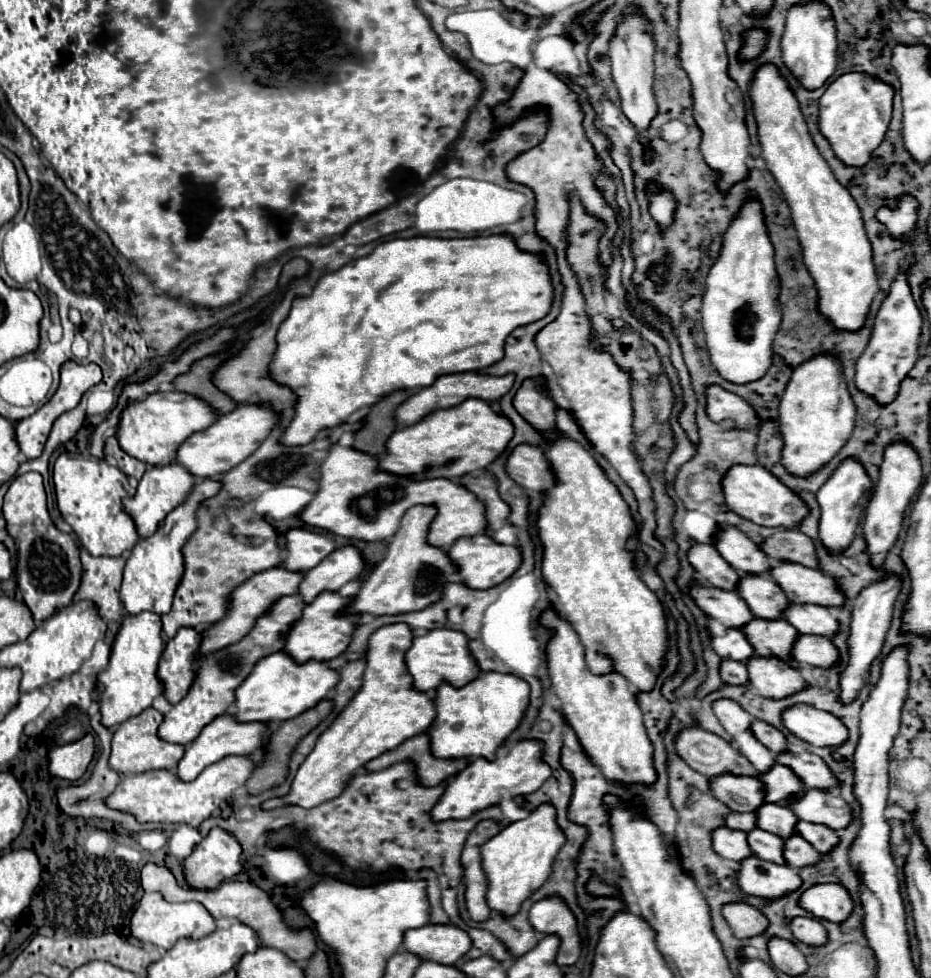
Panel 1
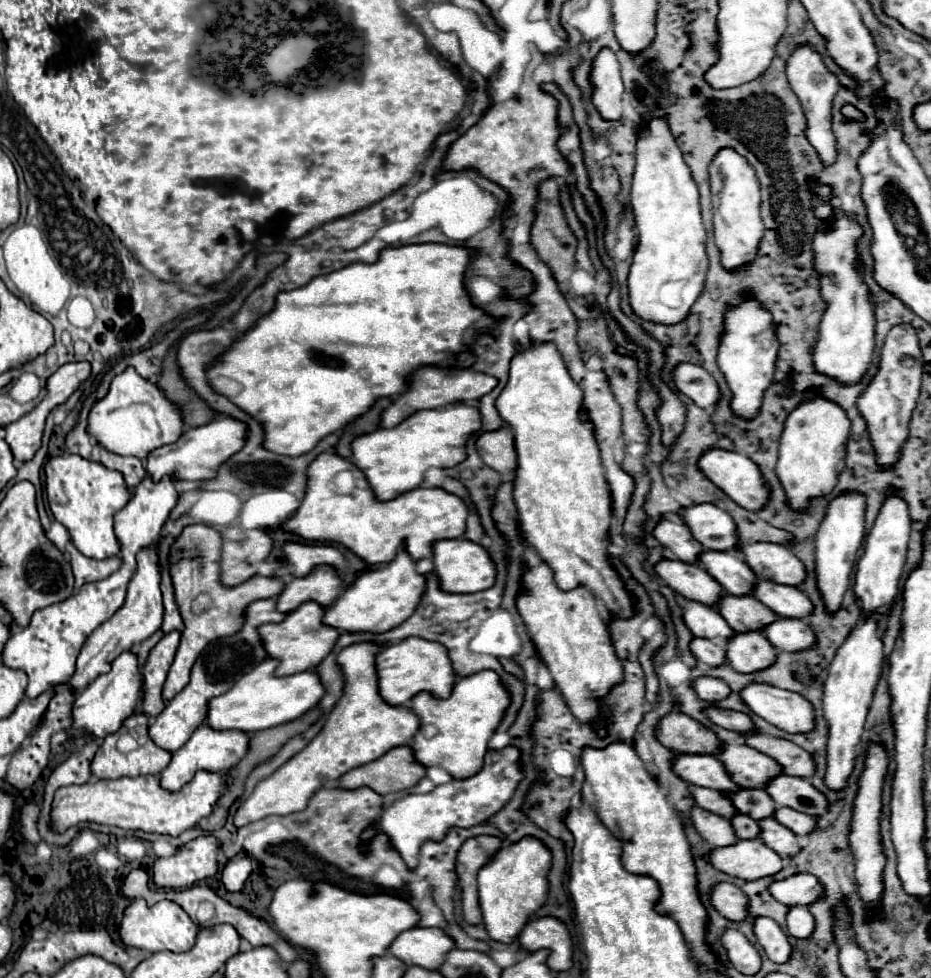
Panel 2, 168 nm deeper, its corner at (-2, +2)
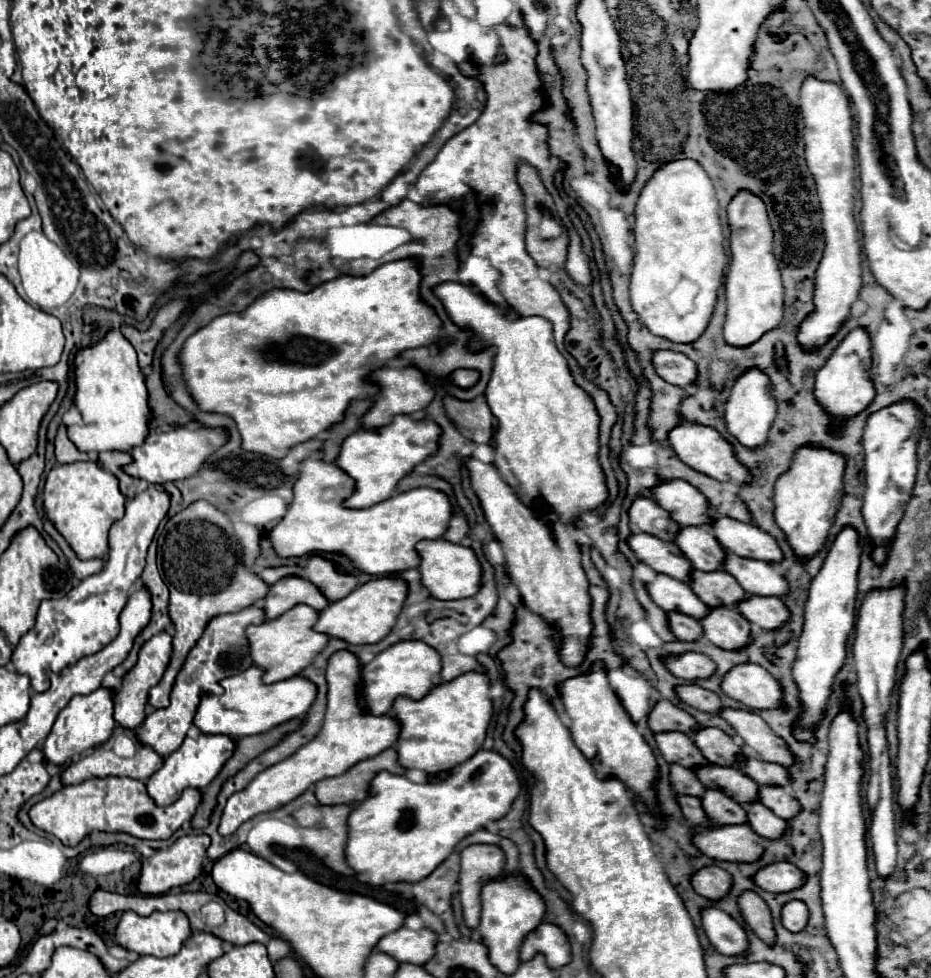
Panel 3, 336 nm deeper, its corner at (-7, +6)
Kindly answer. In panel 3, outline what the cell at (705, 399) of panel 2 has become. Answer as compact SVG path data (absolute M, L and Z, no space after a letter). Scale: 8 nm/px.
M656 351L652 355L656 373L682 389L690 389L692 383L696 383L698 375L696 375L696 363L692 363L692 359L688 359L684 353L678 351Z

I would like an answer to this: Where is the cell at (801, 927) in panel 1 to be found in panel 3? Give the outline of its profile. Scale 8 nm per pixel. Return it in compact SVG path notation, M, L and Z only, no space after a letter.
M788 901L782 907L782 925L792 933L800 933L808 925L808 907L800 901Z

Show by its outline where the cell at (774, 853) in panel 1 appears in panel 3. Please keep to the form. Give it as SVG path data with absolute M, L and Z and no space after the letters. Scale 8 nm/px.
M708 789L702 797L702 807L706 815L716 823L716 825L732 825L732 823L748 823L746 819L746 809L738 805L736 801L728 799L722 791Z

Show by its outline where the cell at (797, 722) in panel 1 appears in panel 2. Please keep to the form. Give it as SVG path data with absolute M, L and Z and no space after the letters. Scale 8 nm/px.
M749 683L739 691L741 701L761 719L787 733L811 731L813 707L799 693L767 683Z

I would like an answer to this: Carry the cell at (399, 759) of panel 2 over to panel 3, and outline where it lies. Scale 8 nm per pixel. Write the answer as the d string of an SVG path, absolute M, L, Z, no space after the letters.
M390 747L376 757L364 759L350 767L346 773L338 777L328 777L316 783L316 797L322 805L338 805L350 803L358 805L368 797L370 783L380 771L390 771L396 775L404 775L406 769L400 767L396 759L396 749Z

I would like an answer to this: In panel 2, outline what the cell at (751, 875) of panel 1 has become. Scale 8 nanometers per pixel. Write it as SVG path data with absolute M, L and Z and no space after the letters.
M739 839L727 847L715 847L709 861L715 869L741 879L761 879L775 875L783 867L781 857L761 839Z

